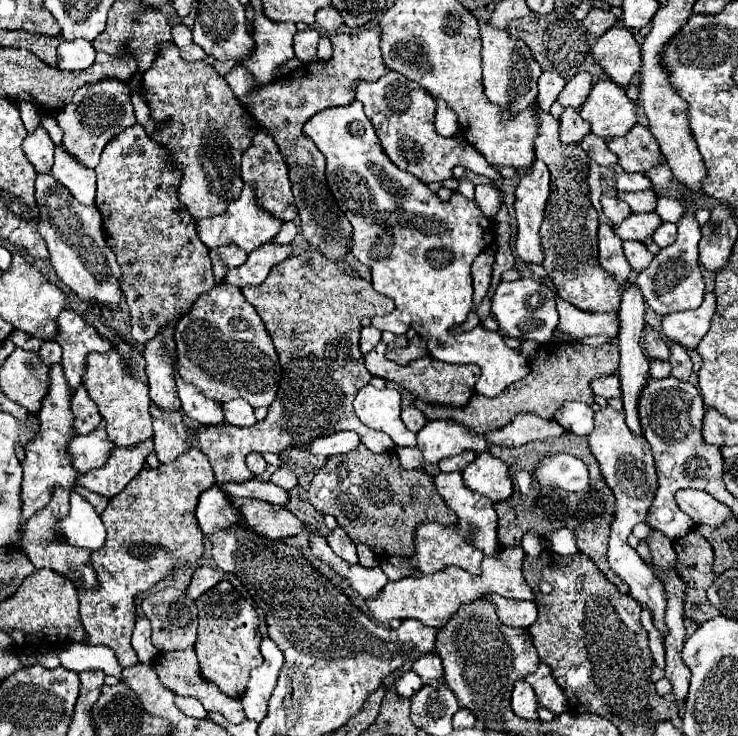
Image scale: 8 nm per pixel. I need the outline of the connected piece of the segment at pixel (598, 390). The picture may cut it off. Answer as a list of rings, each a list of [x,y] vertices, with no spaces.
[[[618,375],[602,377],[592,381],[592,391],[594,395],[600,395],[604,399],[620,399],[620,379]]]

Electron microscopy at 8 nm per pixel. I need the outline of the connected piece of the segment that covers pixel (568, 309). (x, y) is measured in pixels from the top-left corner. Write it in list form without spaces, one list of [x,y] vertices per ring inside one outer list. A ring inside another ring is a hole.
[[[558,299],[556,309],[560,313],[560,323],[556,329],[572,340],[590,335],[606,335],[612,339],[618,337],[618,317],[614,313],[586,313],[564,299]]]

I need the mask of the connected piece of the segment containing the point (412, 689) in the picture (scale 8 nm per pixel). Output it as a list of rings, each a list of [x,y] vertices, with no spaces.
[[[408,671],[408,673],[404,673],[404,675],[398,679],[398,683],[396,683],[394,687],[396,687],[398,695],[402,695],[402,697],[412,697],[422,685],[424,685],[422,679],[420,679],[414,671]]]

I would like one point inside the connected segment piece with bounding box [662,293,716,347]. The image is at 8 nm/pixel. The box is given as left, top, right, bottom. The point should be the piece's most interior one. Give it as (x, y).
(685, 327)

